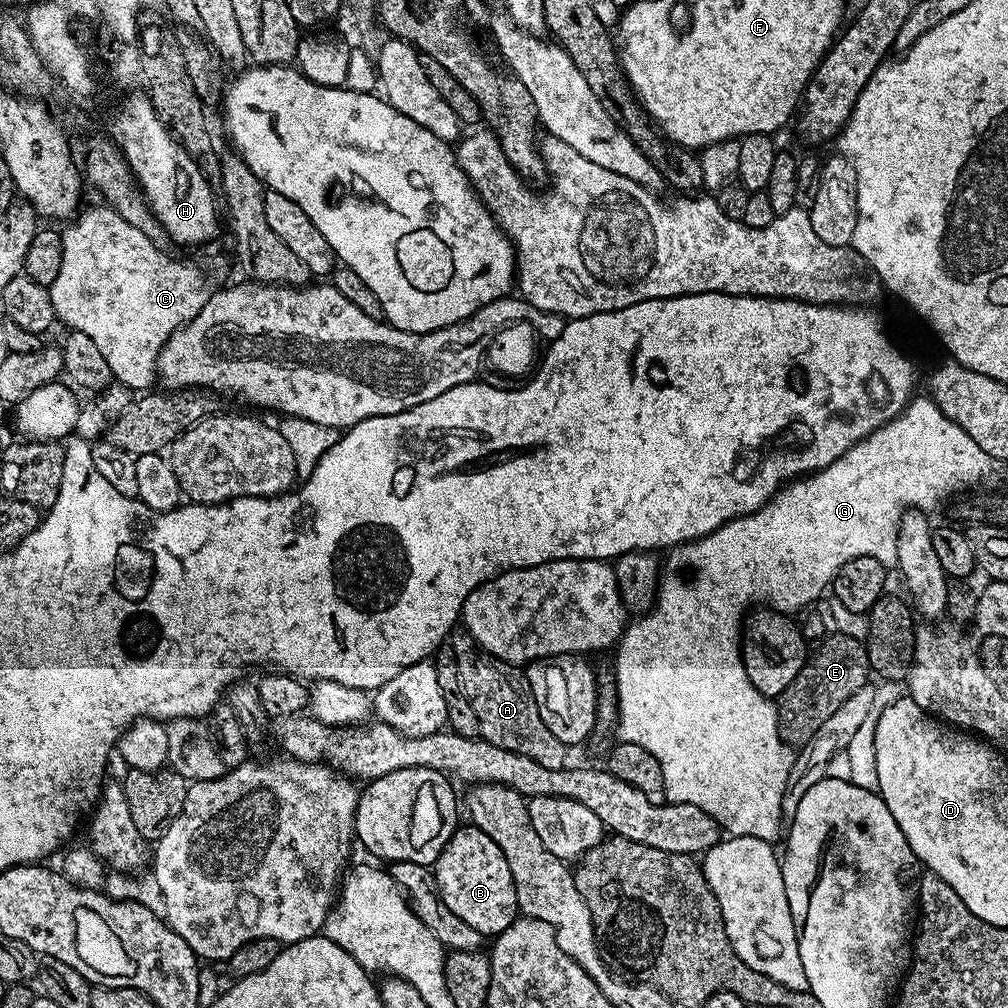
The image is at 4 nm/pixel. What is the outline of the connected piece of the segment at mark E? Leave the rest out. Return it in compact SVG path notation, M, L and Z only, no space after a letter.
M837 632L829 633L828 636L813 654L811 651L794 682L785 685L781 689L780 698L776 700L780 733L783 740L794 748L804 747L817 733L818 727L822 726L851 694L865 688L872 676L867 645L863 641Z

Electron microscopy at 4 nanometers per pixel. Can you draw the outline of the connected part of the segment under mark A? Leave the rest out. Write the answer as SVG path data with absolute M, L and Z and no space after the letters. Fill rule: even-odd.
M453 631L450 646L454 650L458 666L460 691L474 709L474 718L478 718L479 739L501 747L502 750L532 758L534 762L546 766L549 770L565 767L567 760L564 759L570 752L569 745L558 742L558 738L554 738L554 733L548 729L546 722L542 722L542 714L525 677L521 673L519 676L516 673L519 671L513 665L485 652L467 631Z

